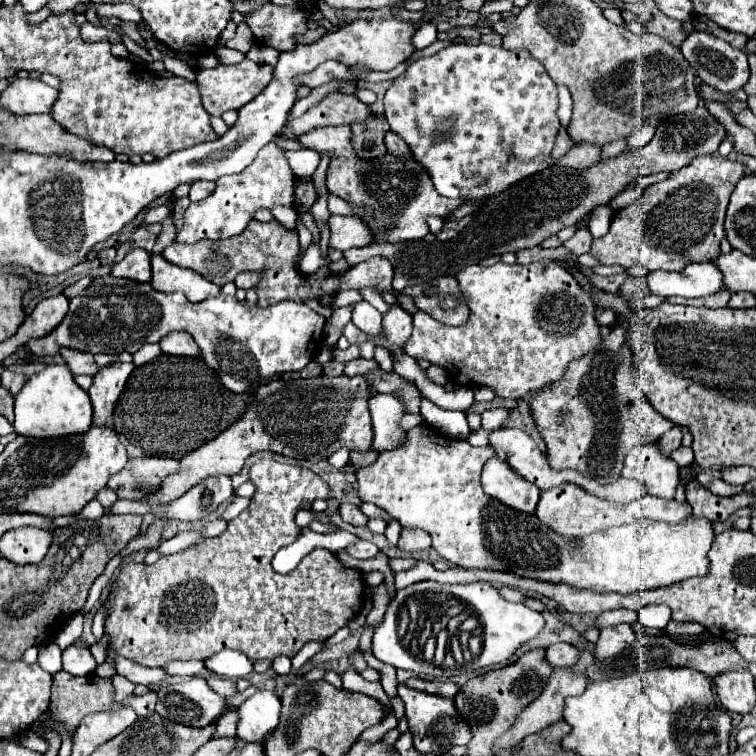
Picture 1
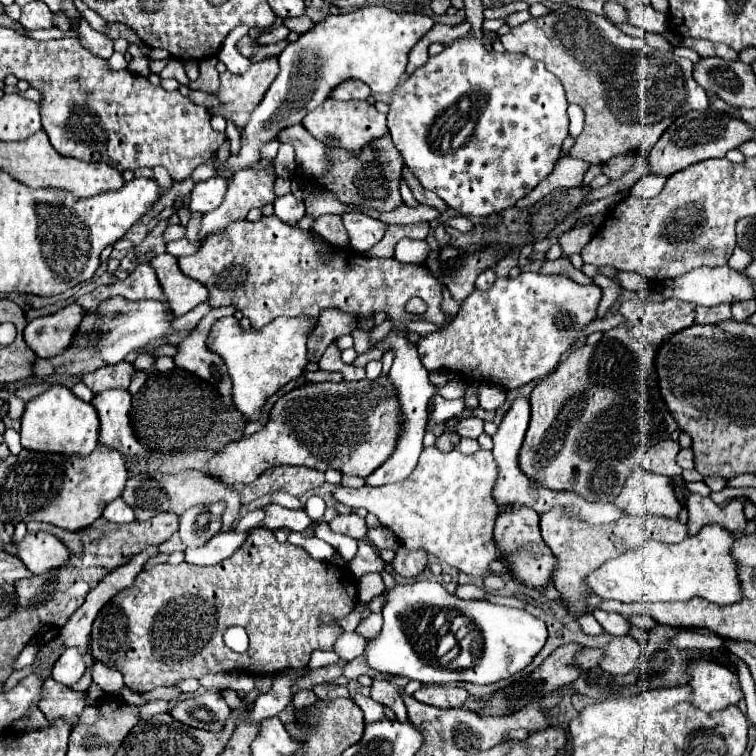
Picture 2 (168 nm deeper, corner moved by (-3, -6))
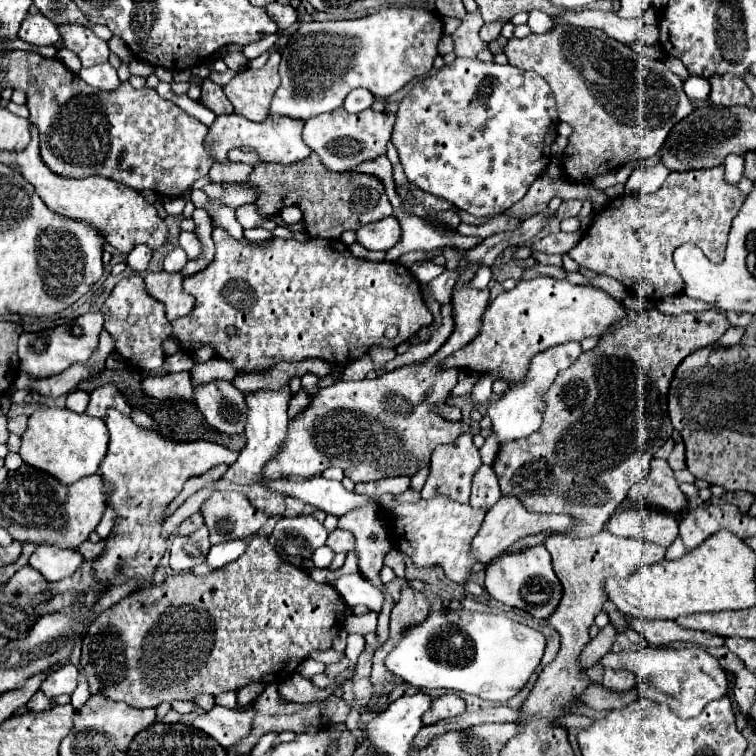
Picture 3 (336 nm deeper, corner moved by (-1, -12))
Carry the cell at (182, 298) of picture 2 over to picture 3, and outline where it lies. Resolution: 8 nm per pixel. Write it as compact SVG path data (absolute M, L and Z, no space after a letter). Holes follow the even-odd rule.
M150 272L144 278L144 288L146 292L156 298L158 302L164 304L166 308L166 318L172 322L176 318L186 316L192 306L194 298L184 292L182 288L182 274L168 274L168 272Z

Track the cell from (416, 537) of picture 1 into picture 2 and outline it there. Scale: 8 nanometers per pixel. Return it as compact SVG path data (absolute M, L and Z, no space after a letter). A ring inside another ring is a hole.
M400 546L396 550L392 566L400 576L414 578L414 576L422 574L426 568L426 552L424 550L406 550L404 546Z

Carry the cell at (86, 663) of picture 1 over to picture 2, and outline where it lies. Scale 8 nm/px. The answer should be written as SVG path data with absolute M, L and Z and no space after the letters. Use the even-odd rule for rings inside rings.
M68 648L52 668L52 678L62 684L76 684L86 672L84 654L78 648Z

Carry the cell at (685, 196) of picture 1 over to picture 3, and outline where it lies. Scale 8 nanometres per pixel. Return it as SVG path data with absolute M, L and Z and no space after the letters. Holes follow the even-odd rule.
M718 166L718 168L704 168L704 170L684 170L684 172L670 172L670 176L666 178L666 182L660 186L660 190L658 192L652 192L652 194L638 194L638 196L620 196L620 198L614 198L602 212L598 212L596 214L596 218L594 218L594 224L584 232L584 236L582 236L582 240L568 252L570 254L570 258L572 260L576 260L578 262L578 266L584 266L584 268L588 268L588 270L592 270L592 272L596 272L596 274L606 274L606 276L610 276L610 278L614 278L614 280L618 280L618 282L622 282L630 292L634 292L634 294L638 294L638 296L652 296L652 298L656 298L656 300L660 300L660 298L666 298L666 296L676 296L676 294L680 294L682 290L684 290L684 280L682 280L682 276L680 276L680 272L676 270L676 266L674 266L674 260L672 260L672 254L674 254L674 250L678 248L678 246L682 246L682 244L694 244L694 246L698 246L702 252L704 252L704 256L710 260L710 262L714 262L714 264L720 264L722 260L724 260L724 250L726 250L726 240L728 240L728 232L730 232L730 224L732 224L732 218L738 214L738 208L742 206L742 200L746 200L740 192L738 192L738 186L730 186L730 184L726 184L724 182L724 168L722 166Z

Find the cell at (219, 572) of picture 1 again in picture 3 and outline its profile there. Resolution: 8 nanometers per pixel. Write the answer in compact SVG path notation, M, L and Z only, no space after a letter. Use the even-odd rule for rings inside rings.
M254 536L250 542L248 542L248 548L246 548L246 552L238 558L238 560L234 560L234 562L230 562L230 564L226 564L226 566L222 566L222 568L218 568L218 570L214 570L214 572L210 572L210 574L206 574L206 576L194 576L194 574L174 574L174 576L170 576L170 578L166 578L166 582L162 582L162 584L156 584L154 588L146 588L146 592L132 592L132 594L128 594L124 600L120 600L118 604L114 604L112 608L108 608L108 610L104 610L104 612L100 612L98 614L98 618L90 624L90 628L88 628L88 632L86 632L86 636L82 638L82 656L80 656L80 664L82 664L82 672L84 672L84 676L86 676L86 680L88 680L88 684L90 684L90 694L102 694L102 696L108 696L108 698L112 698L112 700L122 700L122 702L126 702L126 704L130 704L130 706L134 706L134 708L156 708L158 704L162 704L162 702L174 702L174 700L194 700L198 694L210 694L210 696L218 696L220 692L238 692L240 688L244 688L246 684L252 684L252 682L262 682L262 684L282 684L284 682L284 678L286 676L292 676L294 674L294 670L296 670L296 666L302 662L302 660L306 660L306 656L310 654L310 652L314 652L314 650L328 650L328 648L332 648L332 640L334 640L334 636L342 630L342 626L344 626L344 610L346 610L346 604L342 602L342 598L338 596L338 592L330 586L330 584L318 584L318 582L314 582L312 578L310 578L310 574L308 572L304 572L304 570L300 570L300 568L294 568L294 566L290 566L272 546L270 546L270 542L268 542L268 538L264 538L264 536Z

